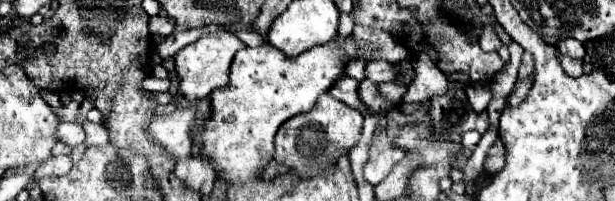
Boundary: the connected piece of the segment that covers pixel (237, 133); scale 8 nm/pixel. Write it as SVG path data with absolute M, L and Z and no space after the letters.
M336 35L328 45L312 47L298 57L286 57L280 49L264 43L260 47L244 47L236 53L230 67L230 83L210 93L212 117L204 125L202 155L220 171L220 179L236 183L254 183L260 179L262 167L272 159L274 135L284 121L294 115L308 113L316 99L346 75L346 63L352 59L368 61L374 49L352 35Z

